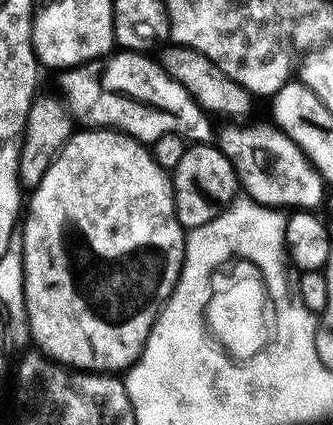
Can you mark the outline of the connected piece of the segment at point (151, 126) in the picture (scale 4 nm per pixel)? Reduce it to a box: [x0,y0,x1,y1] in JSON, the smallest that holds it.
[59,50,213,144]

